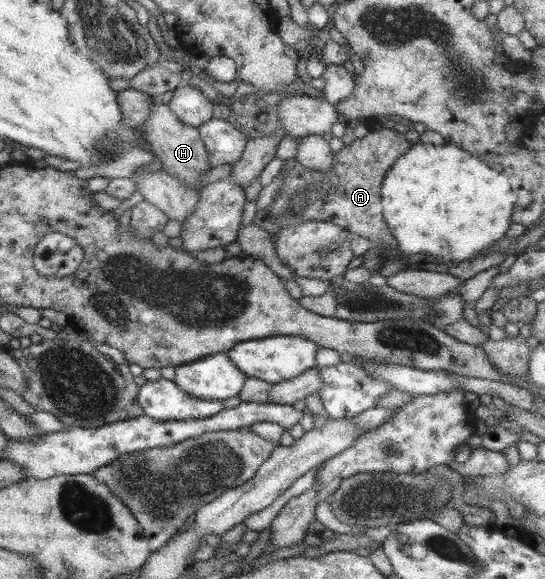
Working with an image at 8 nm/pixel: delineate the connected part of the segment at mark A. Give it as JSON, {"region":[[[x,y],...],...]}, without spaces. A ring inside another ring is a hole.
{"region":[[[381,128],[356,138],[349,145],[344,144],[340,151],[333,154],[333,162],[327,172],[306,169],[296,159],[283,160],[279,173],[285,175],[285,182],[282,181],[282,189],[276,193],[272,205],[264,210],[262,216],[280,230],[311,220],[331,222],[348,230],[350,235],[366,237],[371,244],[398,248],[398,241],[392,236],[383,217],[381,188],[387,171],[411,146],[412,143],[404,138],[404,134],[395,129]],[[302,186],[306,189],[309,186],[311,190],[304,191]]]}

